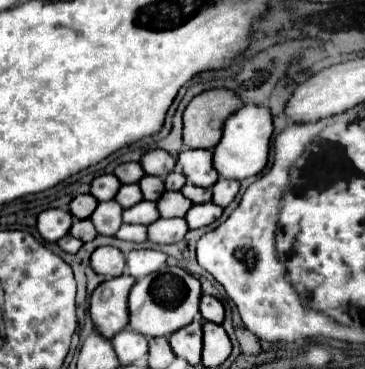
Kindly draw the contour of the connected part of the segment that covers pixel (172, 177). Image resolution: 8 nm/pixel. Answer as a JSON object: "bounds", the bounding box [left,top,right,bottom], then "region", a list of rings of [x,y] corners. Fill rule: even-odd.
{"bounds":[164,171,186,191],"region":[[[172,171],[172,173],[168,173],[168,177],[164,179],[166,191],[180,191],[184,183],[186,183],[186,177],[184,177],[180,171]]]}

